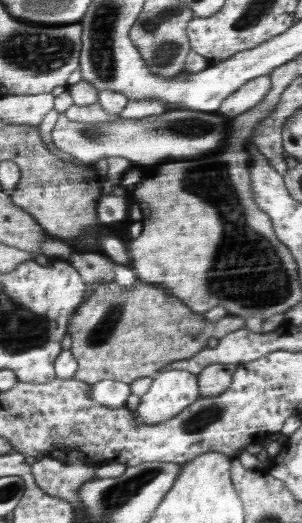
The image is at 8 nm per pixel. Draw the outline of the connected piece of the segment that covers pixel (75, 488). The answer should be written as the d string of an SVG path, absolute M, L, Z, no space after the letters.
M51 457L37 460L31 467L31 474L36 486L47 493L47 495L53 497L59 495L59 497L76 504L79 500L79 487L83 483L87 484L89 481L96 479L95 468L91 465L84 463L59 464Z

